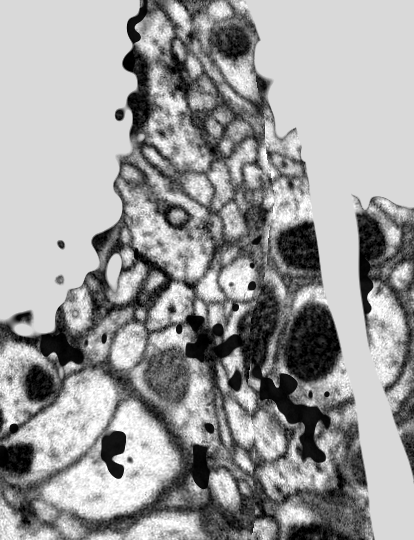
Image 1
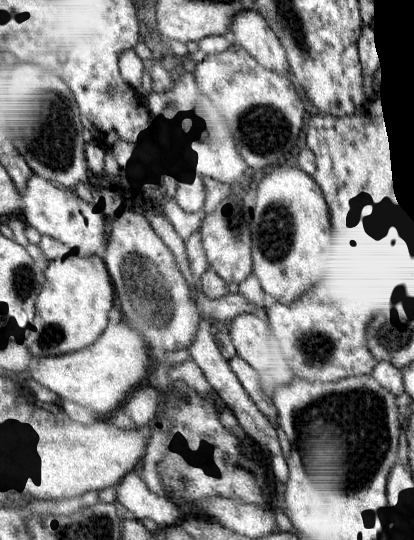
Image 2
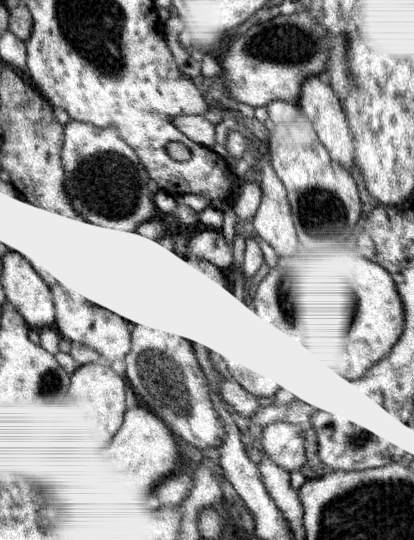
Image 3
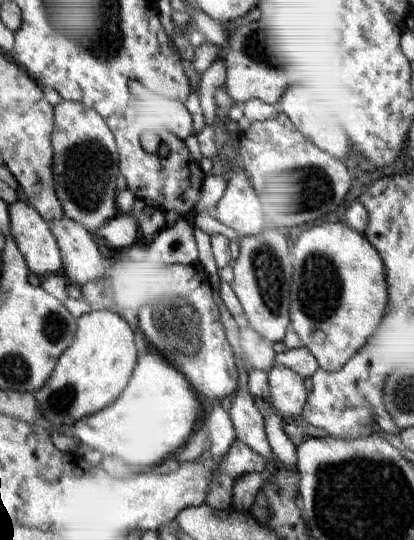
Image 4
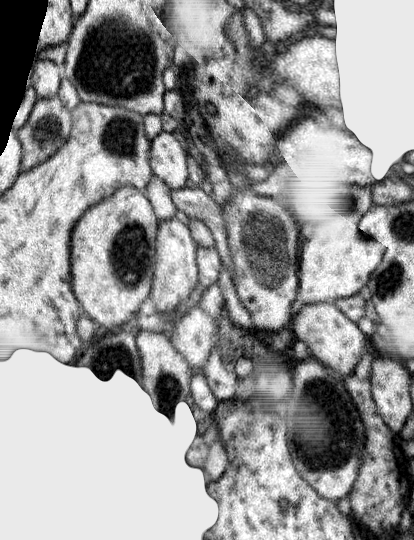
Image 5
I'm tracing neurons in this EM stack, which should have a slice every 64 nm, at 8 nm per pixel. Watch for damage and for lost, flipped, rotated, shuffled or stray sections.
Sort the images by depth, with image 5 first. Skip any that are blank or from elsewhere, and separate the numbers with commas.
5, 2, 3, 4, 1

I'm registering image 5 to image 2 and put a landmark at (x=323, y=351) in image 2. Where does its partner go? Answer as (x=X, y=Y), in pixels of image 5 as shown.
(x=112, y=134)

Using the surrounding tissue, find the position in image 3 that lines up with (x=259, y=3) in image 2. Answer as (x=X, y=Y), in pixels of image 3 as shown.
(x=322, y=63)

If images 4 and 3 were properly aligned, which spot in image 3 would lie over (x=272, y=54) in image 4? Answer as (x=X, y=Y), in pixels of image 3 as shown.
(x=290, y=49)

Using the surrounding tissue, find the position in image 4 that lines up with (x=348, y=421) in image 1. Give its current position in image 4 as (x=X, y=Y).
(x=369, y=356)

